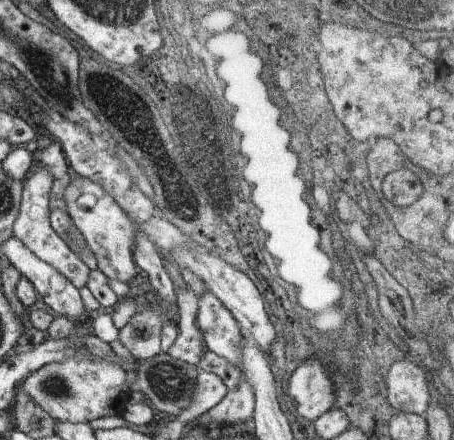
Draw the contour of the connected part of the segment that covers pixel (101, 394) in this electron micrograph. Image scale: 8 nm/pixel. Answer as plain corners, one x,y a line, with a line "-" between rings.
79,358
45,364
20,387
55,421
70,423
89,423
102,416
123,416
132,391
126,384
125,370
118,364

